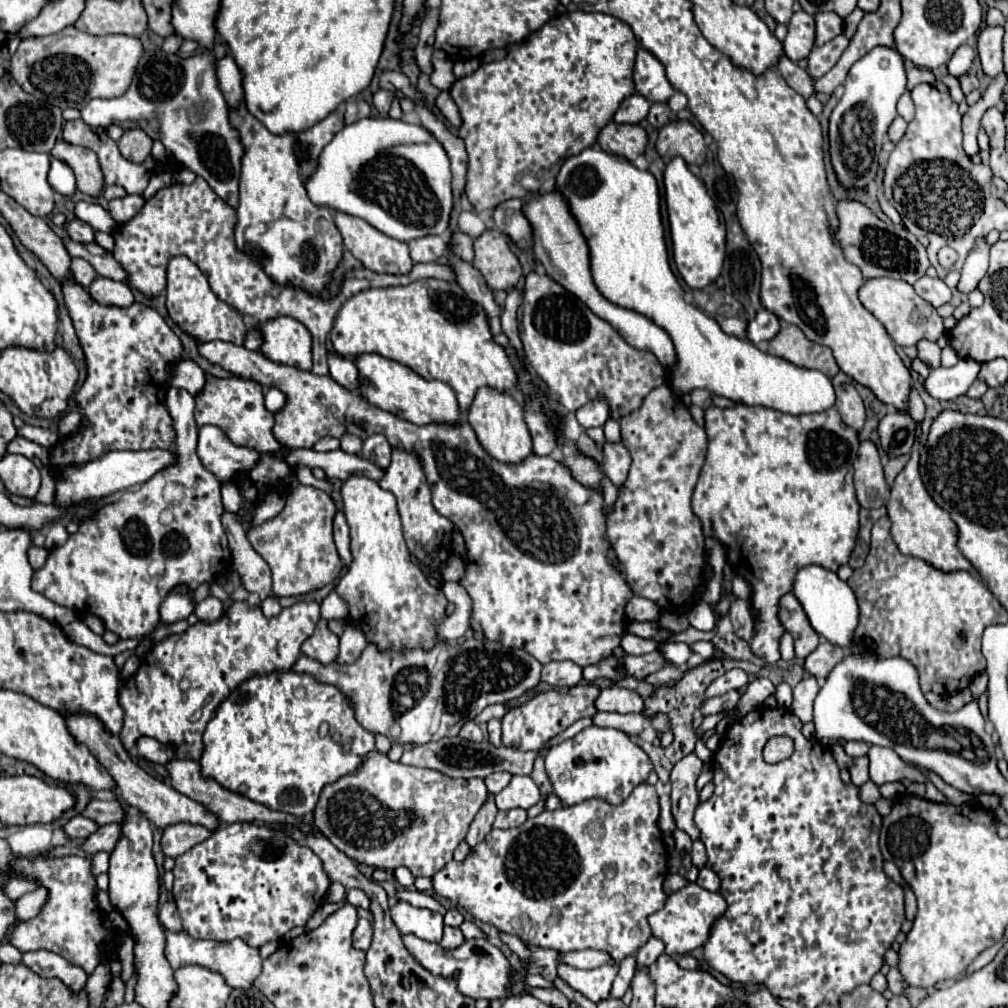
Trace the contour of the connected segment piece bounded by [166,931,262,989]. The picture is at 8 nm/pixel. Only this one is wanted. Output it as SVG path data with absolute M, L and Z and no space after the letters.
M166 931L166 959L174 969L180 969L186 965L202 965L212 971L218 971L226 977L226 983L234 989L248 989L262 971L262 959L258 949L250 947L242 939L206 941L206 939L194 939L186 931L180 931L180 933Z

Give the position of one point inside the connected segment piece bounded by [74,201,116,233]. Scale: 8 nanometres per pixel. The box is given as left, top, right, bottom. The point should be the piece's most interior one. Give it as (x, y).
(99, 218)

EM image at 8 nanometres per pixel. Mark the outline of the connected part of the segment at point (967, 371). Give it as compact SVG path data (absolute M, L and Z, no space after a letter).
M960 359L954 367L936 367L930 369L930 375L924 379L924 389L938 401L952 401L968 391L976 381L980 371L978 361Z

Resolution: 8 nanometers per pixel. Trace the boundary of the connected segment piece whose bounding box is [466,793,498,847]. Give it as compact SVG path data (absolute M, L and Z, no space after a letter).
M488 793L488 799L486 803L482 805L482 809L476 813L472 825L470 825L470 831L466 835L466 841L470 847L478 845L478 841L482 841L482 837L486 837L486 833L492 829L492 823L494 823L494 817L498 813L498 807L494 803L494 795Z

